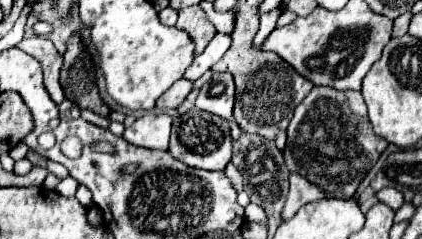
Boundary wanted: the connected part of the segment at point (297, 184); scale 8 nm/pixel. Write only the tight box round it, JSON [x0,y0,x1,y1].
[281,175,343,221]

